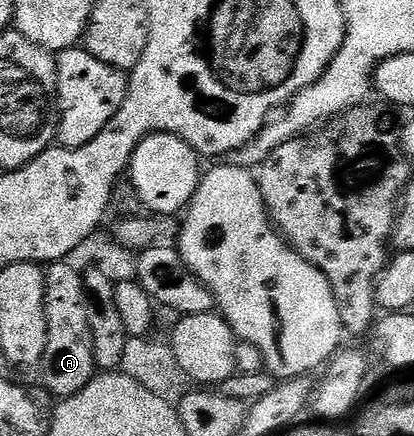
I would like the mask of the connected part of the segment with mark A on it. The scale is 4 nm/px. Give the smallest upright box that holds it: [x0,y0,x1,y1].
[40,260,96,398]

